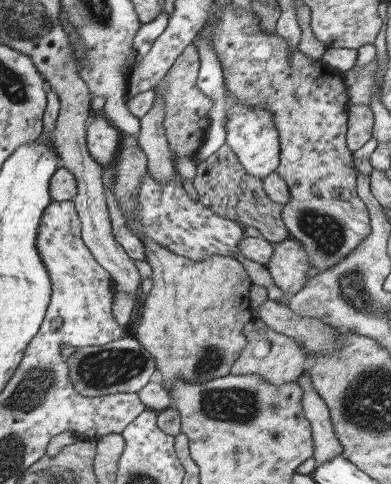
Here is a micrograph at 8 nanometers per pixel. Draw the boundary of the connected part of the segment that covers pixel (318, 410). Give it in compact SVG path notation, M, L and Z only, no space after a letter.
M309 370L302 371L297 378L297 383L302 387L302 409L304 415L312 426L312 441L314 441L313 458L317 466L330 462L343 452L343 447L334 433L329 409L324 400L314 390Z

